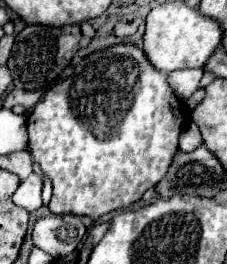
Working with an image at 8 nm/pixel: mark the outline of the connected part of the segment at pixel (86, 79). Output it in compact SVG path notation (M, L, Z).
M122 43L122 45L108 47L104 51L96 51L96 53L88 55L86 59L81 58L77 61L73 62L72 58L70 65L64 69L58 79L60 83L50 87L44 93L44 97L38 101L34 111L30 113L30 117L28 117L28 137L30 137L28 147L30 147L32 155L34 155L34 159L40 163L42 171L52 181L52 199L48 203L50 211L56 213L56 215L60 215L60 213L74 213L74 215L84 215L84 217L90 217L90 219L100 219L100 217L104 217L104 215L108 215L112 211L130 207L132 203L136 203L144 195L146 189L152 189L156 185L156 181L160 181L160 177L164 177L164 173L168 171L168 167L172 163L172 157L178 151L178 137L180 137L180 131L182 131L184 121L188 117L188 109L174 95L174 91L170 89L170 85L166 81L166 73L160 73L160 71L152 69L152 65L146 59L146 55L142 53L142 49L138 49L138 47L130 45L130 43Z

